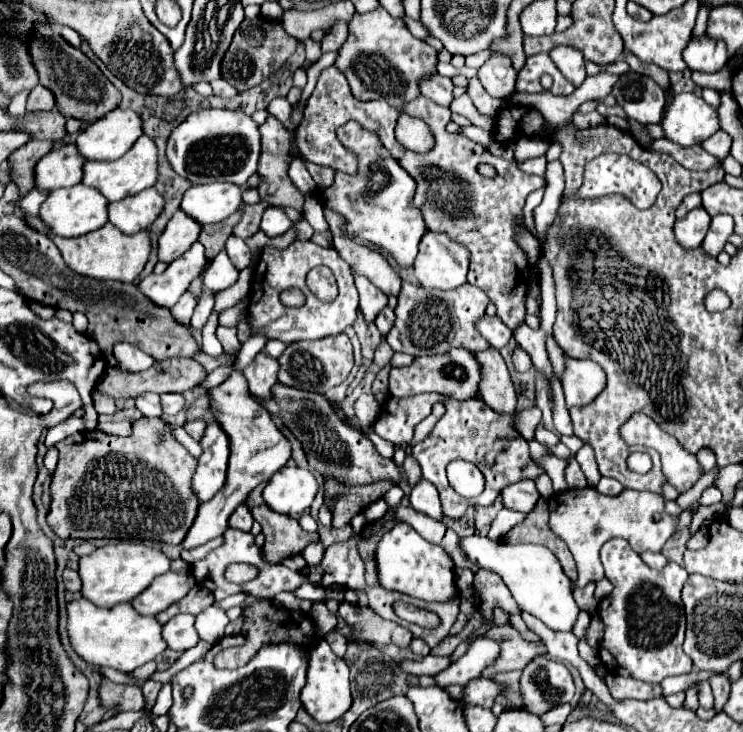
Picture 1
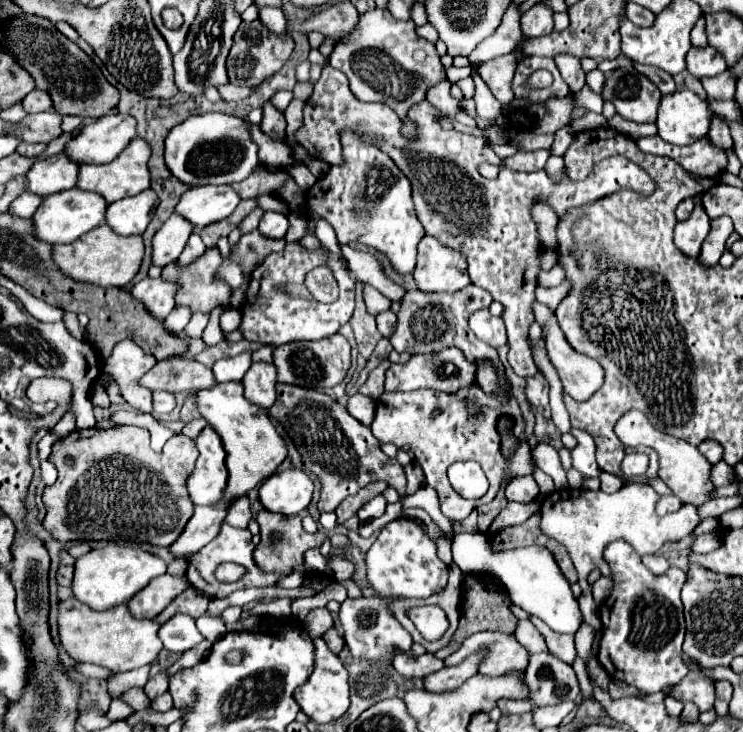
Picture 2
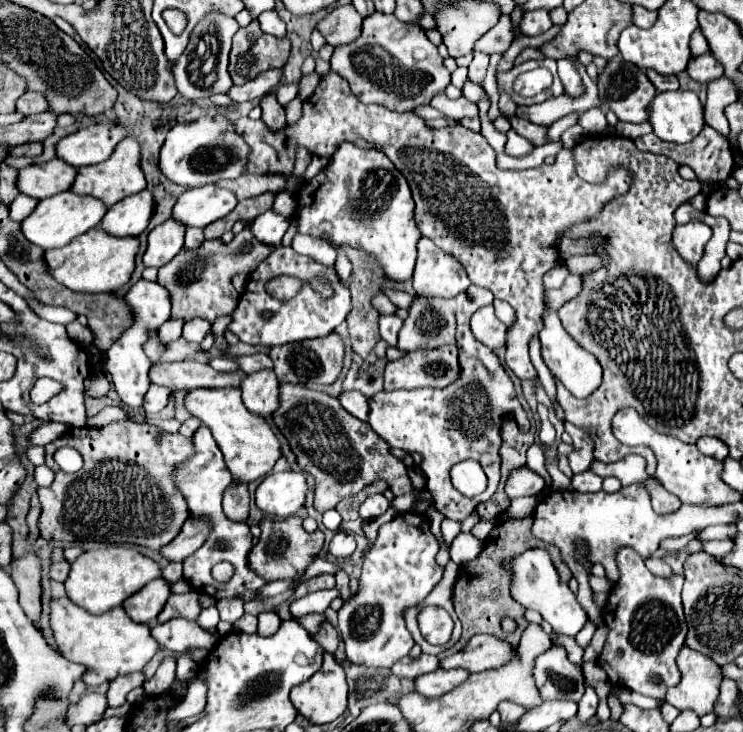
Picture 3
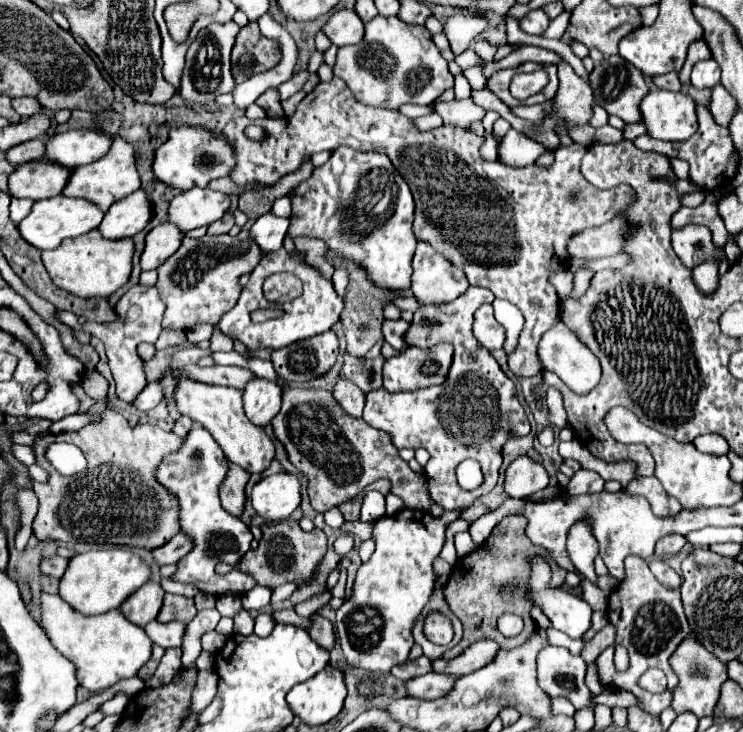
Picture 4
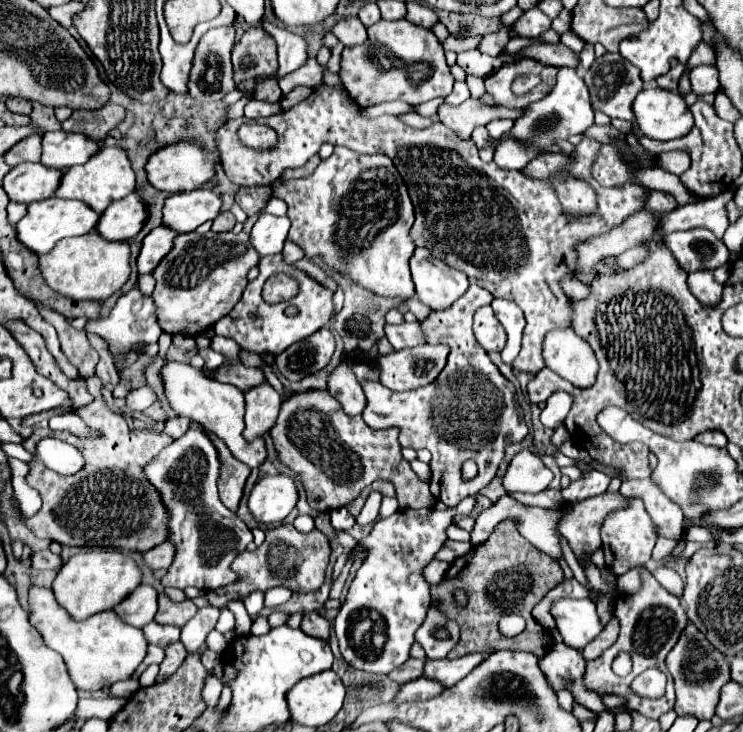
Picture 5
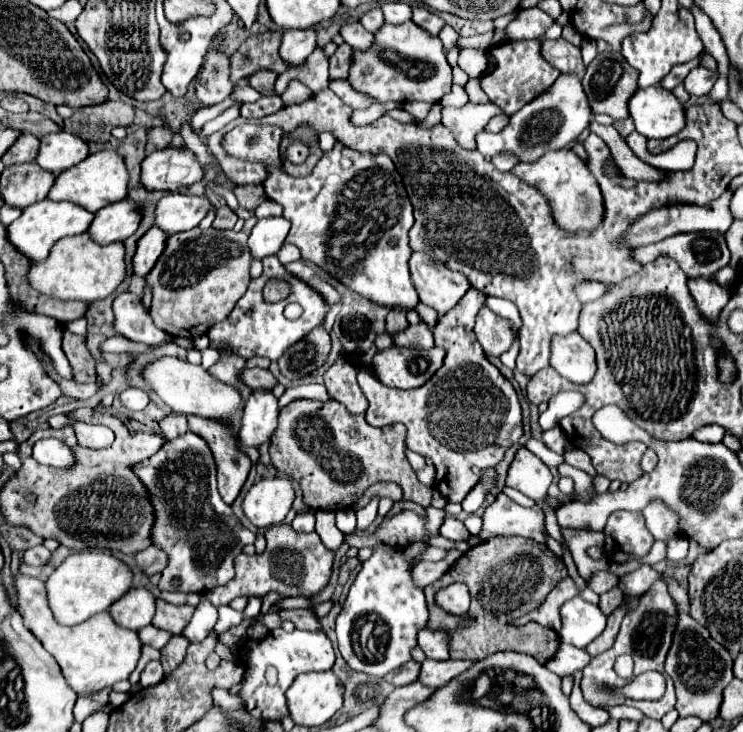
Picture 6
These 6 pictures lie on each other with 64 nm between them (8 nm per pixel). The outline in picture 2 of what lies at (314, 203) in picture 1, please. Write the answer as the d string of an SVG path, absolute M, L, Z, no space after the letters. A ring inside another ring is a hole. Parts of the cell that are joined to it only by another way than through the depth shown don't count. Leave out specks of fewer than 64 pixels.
M318 220L318 222L316 222L316 236L320 238L320 244L324 244L324 248L328 248L330 252L338 254L340 260L346 262L344 256L342 256L340 244L338 244L338 240L336 240L336 234L334 234L334 230L332 230L332 226L330 226L328 222L324 222L324 220Z

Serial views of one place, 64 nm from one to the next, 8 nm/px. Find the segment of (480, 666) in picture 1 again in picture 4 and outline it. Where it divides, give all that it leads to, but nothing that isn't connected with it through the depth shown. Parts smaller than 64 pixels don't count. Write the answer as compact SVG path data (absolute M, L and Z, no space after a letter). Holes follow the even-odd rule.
M436 672L416 676L416 678L406 682L406 696L412 696L412 698L440 698L440 696L444 696L452 690L454 682L456 682L454 676L436 674Z

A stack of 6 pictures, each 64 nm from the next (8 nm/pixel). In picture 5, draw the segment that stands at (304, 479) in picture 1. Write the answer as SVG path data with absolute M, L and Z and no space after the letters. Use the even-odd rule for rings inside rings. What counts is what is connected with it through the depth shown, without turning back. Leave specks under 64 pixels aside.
M266 476L258 480L248 496L248 510L256 522L280 524L296 506L298 490L290 476Z

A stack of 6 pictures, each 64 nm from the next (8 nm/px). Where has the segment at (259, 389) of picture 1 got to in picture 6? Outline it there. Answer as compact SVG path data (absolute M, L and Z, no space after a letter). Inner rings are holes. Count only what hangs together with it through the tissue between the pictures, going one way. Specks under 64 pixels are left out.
M254 390L246 400L242 426L240 426L240 442L246 448L260 448L270 442L276 430L278 418L278 400L268 390Z

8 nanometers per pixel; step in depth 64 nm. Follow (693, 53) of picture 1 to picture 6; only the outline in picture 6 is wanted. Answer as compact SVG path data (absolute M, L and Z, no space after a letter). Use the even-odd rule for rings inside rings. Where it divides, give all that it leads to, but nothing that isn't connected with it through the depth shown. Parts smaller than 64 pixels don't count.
M700 66L700 68L692 70L692 72L684 78L682 84L684 84L684 88L686 88L686 92L688 92L690 96L706 96L706 94L712 90L716 78L718 78L716 72L710 72L710 70L706 70L706 68Z

